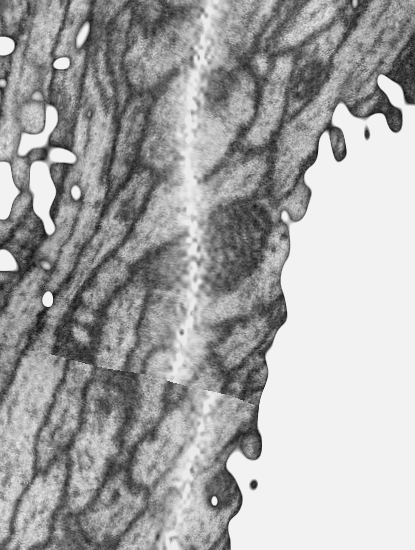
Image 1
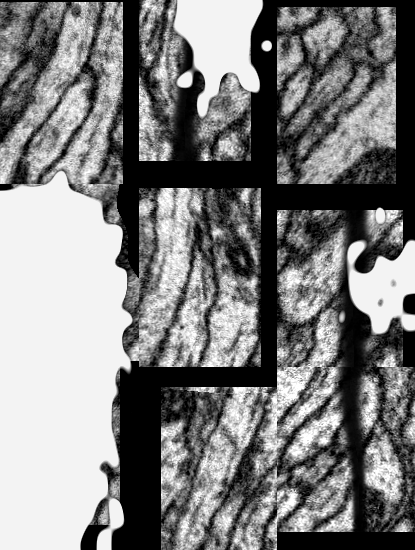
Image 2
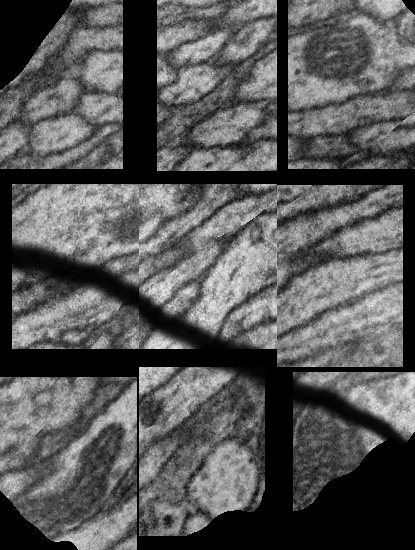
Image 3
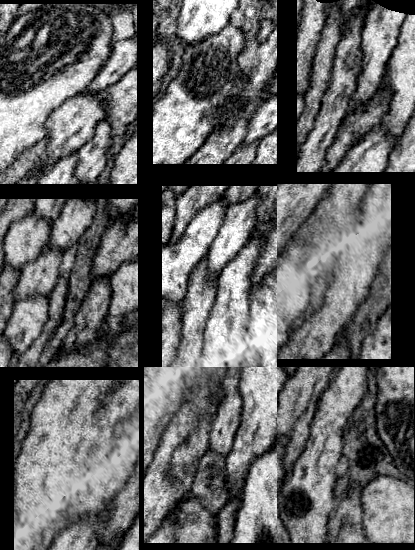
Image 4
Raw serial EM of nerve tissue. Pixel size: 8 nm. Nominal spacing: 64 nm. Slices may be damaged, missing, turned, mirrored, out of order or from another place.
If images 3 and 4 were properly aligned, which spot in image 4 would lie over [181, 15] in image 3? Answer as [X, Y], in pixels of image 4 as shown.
[32, 152]

